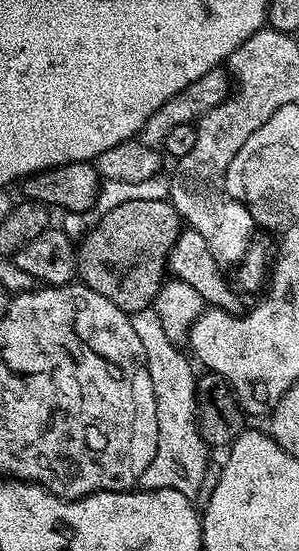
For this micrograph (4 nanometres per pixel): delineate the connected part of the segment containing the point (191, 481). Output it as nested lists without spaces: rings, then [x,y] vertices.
[[[153,307],[130,316],[132,330],[140,338],[141,359],[146,359],[146,372],[150,375],[150,388],[154,391],[154,416],[158,419],[158,445],[146,469],[141,469],[140,484],[143,489],[175,488],[178,492],[194,494],[206,476],[206,451],[208,445],[198,431],[196,413],[196,371],[191,357],[181,352],[179,345],[164,334],[160,318]]]

